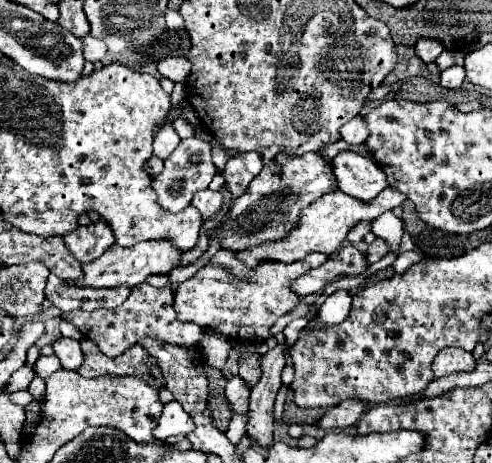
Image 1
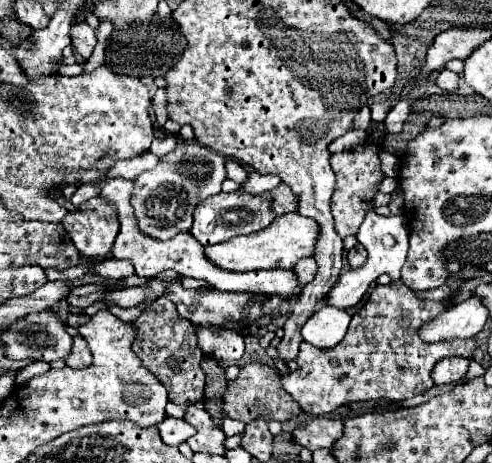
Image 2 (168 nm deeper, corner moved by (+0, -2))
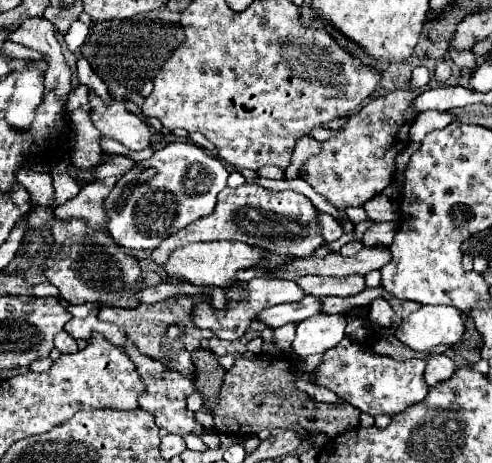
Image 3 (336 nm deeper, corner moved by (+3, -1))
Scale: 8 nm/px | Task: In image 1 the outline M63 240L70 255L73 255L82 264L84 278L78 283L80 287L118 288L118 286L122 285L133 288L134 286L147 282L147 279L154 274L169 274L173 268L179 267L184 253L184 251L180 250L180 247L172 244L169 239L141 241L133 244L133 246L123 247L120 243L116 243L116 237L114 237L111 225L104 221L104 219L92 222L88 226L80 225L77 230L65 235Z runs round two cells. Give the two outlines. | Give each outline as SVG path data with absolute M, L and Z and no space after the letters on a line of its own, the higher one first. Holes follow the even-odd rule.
M99 219L88 226L80 225L77 230L63 237L66 249L80 264L100 258L109 246L116 243L111 225Z
M169 239L147 240L137 242L133 246L123 247L120 243L109 246L100 258L83 264L84 278L78 286L93 288L118 288L129 286L133 288L144 282L154 274L167 275L173 268L179 267L184 251L172 244Z

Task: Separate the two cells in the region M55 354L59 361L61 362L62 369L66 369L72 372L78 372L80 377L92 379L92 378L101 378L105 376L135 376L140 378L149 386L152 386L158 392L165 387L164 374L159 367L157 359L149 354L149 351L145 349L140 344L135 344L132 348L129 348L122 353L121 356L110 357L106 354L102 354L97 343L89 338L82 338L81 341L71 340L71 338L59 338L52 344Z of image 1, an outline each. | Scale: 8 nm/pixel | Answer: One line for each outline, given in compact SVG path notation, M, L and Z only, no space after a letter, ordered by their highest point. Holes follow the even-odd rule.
M59 338L52 344L55 354L61 362L62 369L78 372L85 361L84 350L77 340L71 338Z
M82 338L80 344L85 353L85 361L78 371L80 377L92 379L105 376L135 376L158 392L166 388L164 374L157 359L140 344L135 344L117 357L102 354L97 343L89 338Z

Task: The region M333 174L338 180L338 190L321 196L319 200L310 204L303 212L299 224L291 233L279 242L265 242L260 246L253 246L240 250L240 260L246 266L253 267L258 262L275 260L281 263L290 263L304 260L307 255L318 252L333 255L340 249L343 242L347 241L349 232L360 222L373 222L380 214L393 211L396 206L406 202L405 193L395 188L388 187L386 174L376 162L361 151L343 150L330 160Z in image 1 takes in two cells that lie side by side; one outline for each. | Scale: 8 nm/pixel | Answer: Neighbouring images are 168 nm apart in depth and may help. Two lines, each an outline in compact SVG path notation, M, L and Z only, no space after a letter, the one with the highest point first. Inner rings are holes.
M343 150L330 160L338 189L348 196L370 201L388 188L386 174L376 162L361 151Z
M384 188L375 198L368 202L364 200L353 198L348 194L343 193L340 189L334 192L329 192L321 196L319 200L310 204L303 212L301 212L301 219L299 224L291 233L279 242L265 242L260 246L253 246L240 250L238 256L240 260L246 262L246 266L253 267L258 262L275 260L281 263L290 263L297 260L304 260L307 255L318 252L326 254L326 256L333 255L340 249L343 242L347 241L349 232L356 224L360 222L373 222L380 214L387 211L393 211L396 206L402 206L406 202L407 197L405 193L399 192L395 188Z

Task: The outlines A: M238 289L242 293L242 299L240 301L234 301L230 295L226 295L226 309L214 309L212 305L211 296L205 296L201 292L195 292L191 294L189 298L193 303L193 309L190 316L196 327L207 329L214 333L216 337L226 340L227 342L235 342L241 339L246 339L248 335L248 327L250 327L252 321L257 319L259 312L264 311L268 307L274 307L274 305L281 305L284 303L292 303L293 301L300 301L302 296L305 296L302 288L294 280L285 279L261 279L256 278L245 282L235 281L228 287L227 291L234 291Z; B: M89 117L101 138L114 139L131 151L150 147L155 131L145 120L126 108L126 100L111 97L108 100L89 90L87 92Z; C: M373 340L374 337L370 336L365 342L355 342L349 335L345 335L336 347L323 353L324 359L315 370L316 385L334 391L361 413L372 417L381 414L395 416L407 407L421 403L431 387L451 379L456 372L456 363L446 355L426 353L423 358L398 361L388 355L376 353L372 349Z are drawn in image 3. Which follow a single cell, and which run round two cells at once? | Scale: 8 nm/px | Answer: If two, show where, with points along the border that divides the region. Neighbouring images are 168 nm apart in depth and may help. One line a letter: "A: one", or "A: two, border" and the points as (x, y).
A: one
B: one
C: two, border (424, 357), (423, 379), (430, 387)

